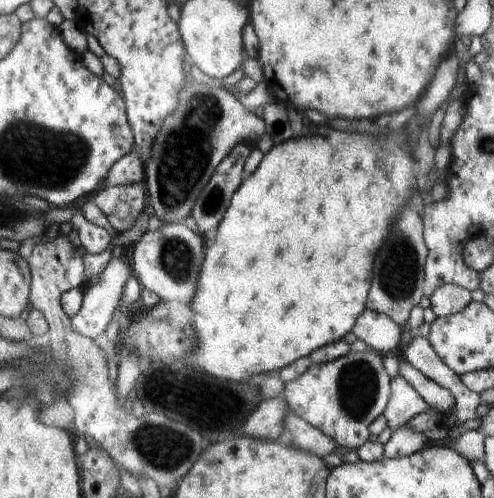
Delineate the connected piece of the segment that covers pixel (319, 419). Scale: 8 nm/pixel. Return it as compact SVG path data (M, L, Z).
M351 350L346 356L336 360L324 364L312 363L302 376L285 384L282 398L296 416L332 438L338 446L355 451L370 438L369 426L386 410L390 395L391 378L386 372L382 354L374 350L364 352Z

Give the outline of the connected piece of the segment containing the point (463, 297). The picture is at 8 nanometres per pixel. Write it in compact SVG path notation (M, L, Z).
M456 284L442 285L430 297L431 308L437 317L447 317L462 312L472 301L470 292Z

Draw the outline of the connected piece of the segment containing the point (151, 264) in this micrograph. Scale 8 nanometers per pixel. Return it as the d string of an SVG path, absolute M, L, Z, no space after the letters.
M183 222L161 225L155 231L148 231L129 248L132 273L142 288L157 294L164 302L177 300L189 306L195 297L205 252L205 236L194 233Z

